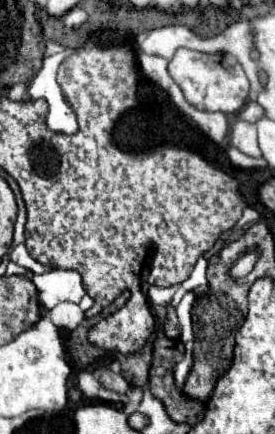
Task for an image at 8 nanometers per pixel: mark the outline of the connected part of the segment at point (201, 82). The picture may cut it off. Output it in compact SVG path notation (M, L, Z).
M187 48L177 50L175 56L169 60L169 74L183 90L187 102L199 110L223 112L229 116L229 114L237 114L243 108L243 104L247 102L247 94L249 94L247 76L233 74L221 62L213 60L213 56L207 56L205 52L187 50Z

